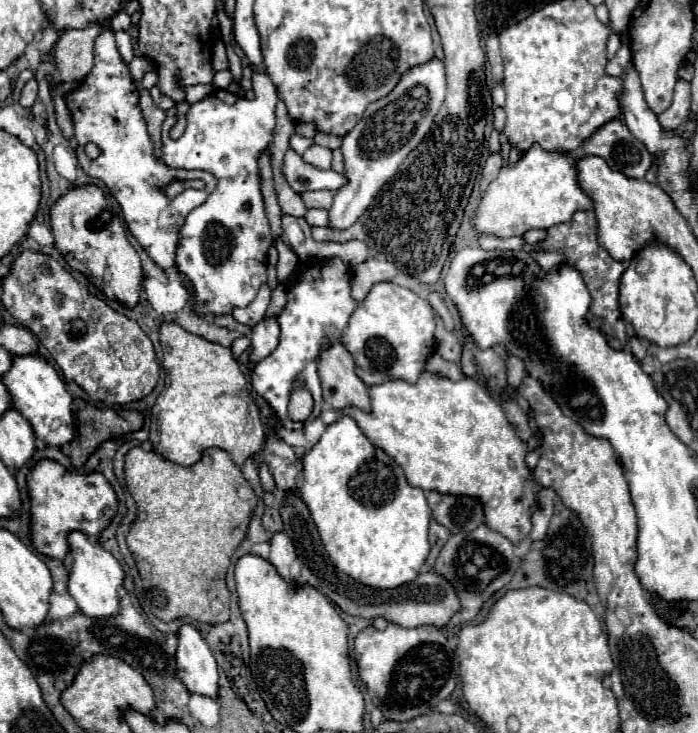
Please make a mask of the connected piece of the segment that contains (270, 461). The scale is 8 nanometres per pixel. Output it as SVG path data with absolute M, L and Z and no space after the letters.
M275 434L267 436L265 448L263 448L263 460L269 466L269 472L273 474L275 482L277 482L277 490L287 492L287 490L295 490L297 488L297 468L295 468L295 452L291 446L287 446L281 438L277 438Z

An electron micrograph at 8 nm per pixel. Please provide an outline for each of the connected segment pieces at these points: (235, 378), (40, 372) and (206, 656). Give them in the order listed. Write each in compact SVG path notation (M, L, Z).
M179 324L161 326L161 348L165 368L165 388L151 414L151 442L155 454L181 466L193 466L209 448L229 452L237 466L257 454L265 442L265 430L249 384L233 360L229 348L199 338Z
M13 356L11 370L3 376L3 384L7 386L13 406L31 422L37 438L41 438L47 446L65 446L75 438L75 418L71 412L73 398L65 388L65 382L55 372L55 368L41 356Z
M181 626L177 646L177 674L181 682L193 694L217 698L219 696L219 672L213 652L209 650L197 628Z

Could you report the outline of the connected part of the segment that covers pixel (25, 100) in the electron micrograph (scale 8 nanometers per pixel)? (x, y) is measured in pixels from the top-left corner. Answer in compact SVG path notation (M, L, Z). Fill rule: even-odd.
M29 80L29 82L23 86L23 90L21 90L21 100L19 100L19 104L21 104L23 108L31 108L33 102L35 102L35 98L37 98L37 80Z

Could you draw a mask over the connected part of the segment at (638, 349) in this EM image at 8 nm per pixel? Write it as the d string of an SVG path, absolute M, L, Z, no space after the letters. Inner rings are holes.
M631 334L629 340L627 340L627 348L629 348L639 360L643 360L643 356L645 356L645 352L647 352L647 342L641 340L641 338L637 338L635 334Z

